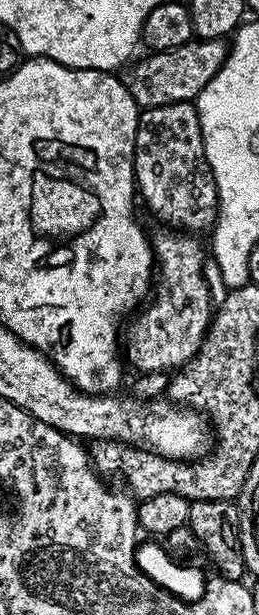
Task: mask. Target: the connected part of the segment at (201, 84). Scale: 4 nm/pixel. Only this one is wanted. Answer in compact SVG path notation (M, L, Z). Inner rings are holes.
M206 38L187 42L173 50L149 53L147 55L149 58L144 58L141 62L133 61L127 67L129 70L126 85L130 96L134 96L137 106L146 110L175 102L193 101L224 67L225 62L228 61L229 49L229 43L225 39Z

